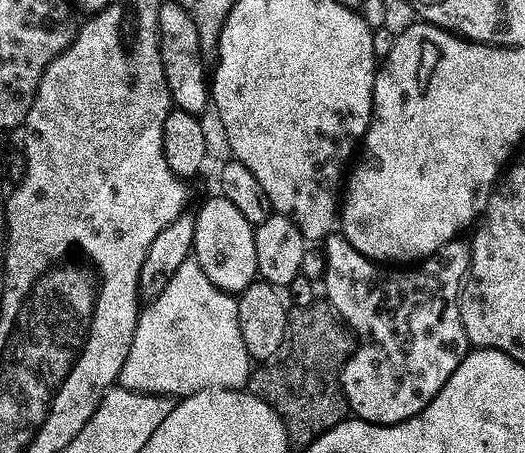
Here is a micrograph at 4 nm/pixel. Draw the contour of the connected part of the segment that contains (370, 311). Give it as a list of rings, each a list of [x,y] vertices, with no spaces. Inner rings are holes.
[[[337,232],[332,234],[323,243],[324,249],[324,292],[322,294],[328,297],[327,305],[331,307],[337,319],[340,319],[346,325],[353,328],[355,338],[362,341],[364,350],[360,350],[360,357],[356,358],[353,363],[347,363],[344,368],[343,390],[348,400],[348,409],[359,421],[369,422],[375,426],[397,426],[403,422],[409,422],[414,416],[418,416],[427,406],[437,398],[446,388],[450,376],[458,372],[458,368],[464,362],[470,353],[470,343],[468,333],[462,324],[462,312],[460,311],[460,295],[464,293],[464,284],[472,272],[472,248],[467,241],[457,240],[446,244],[438,251],[433,258],[426,258],[423,262],[413,265],[411,268],[389,268],[387,265],[379,262],[373,262],[372,259],[362,256],[346,240],[343,233]]]

